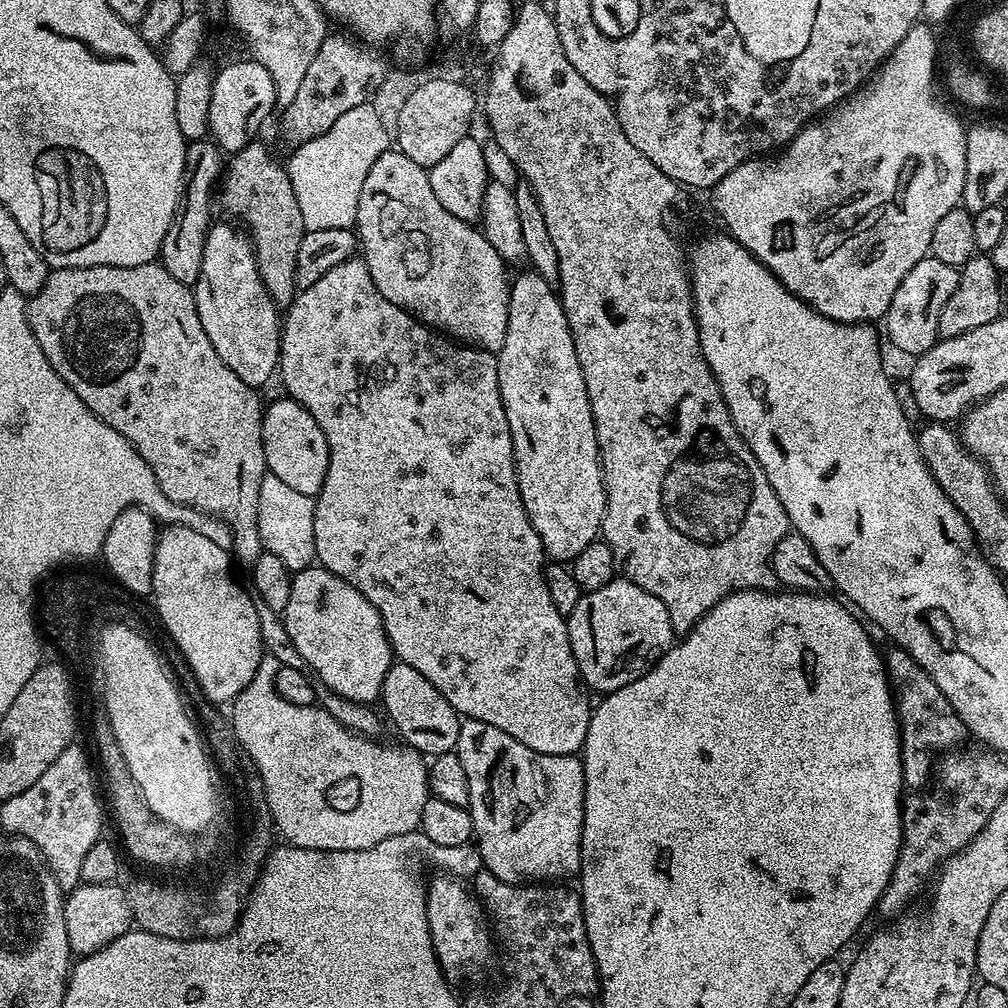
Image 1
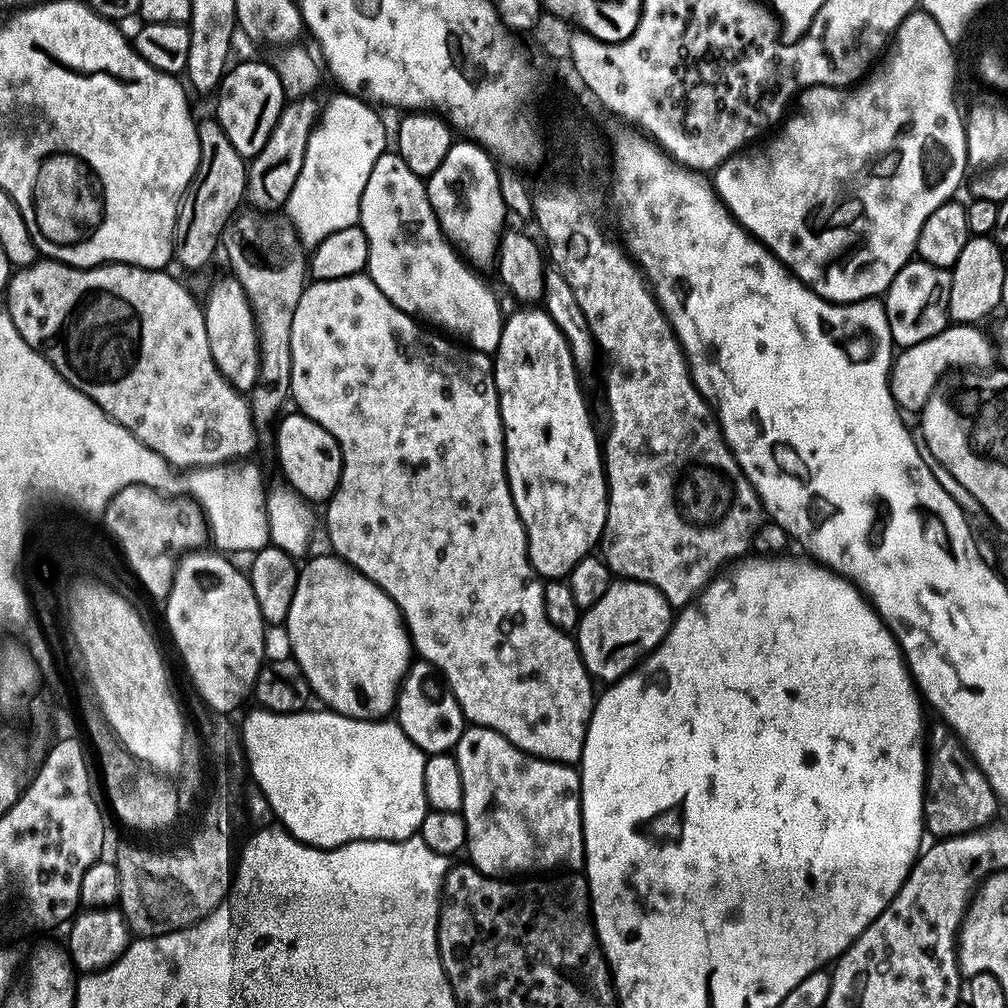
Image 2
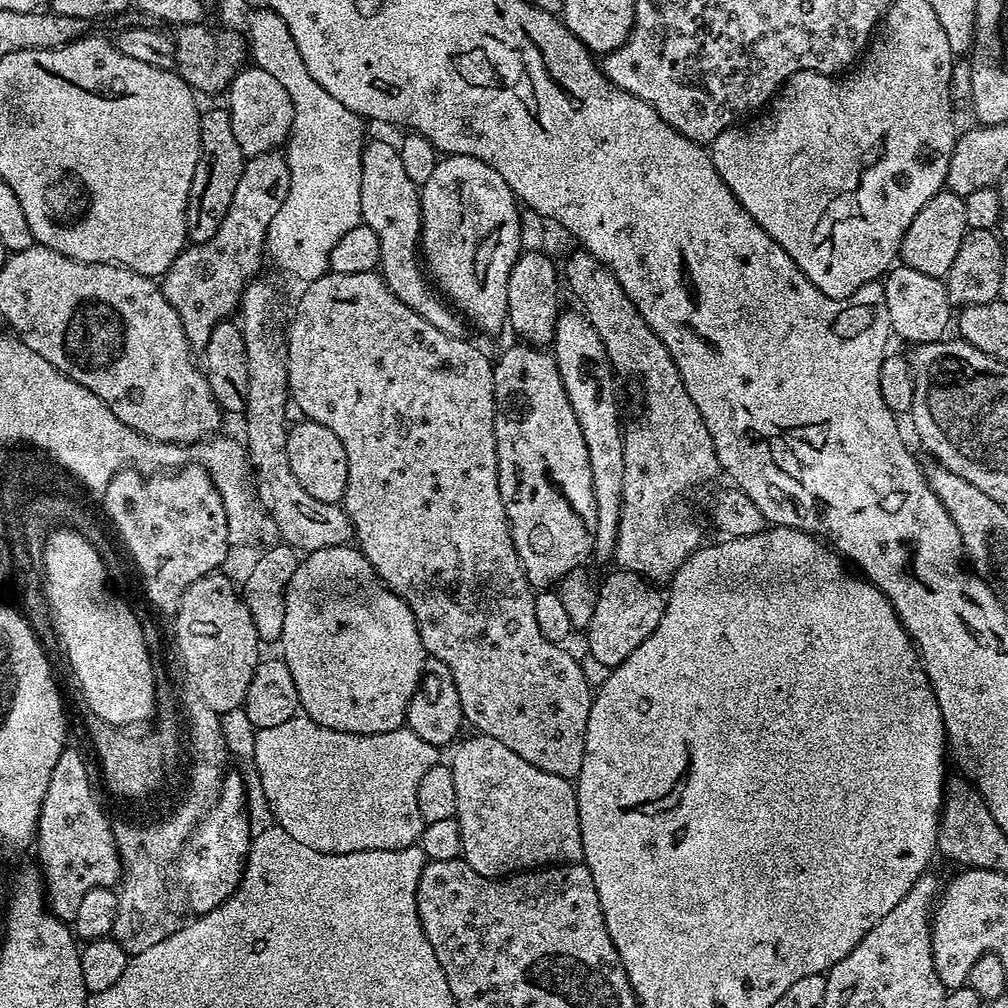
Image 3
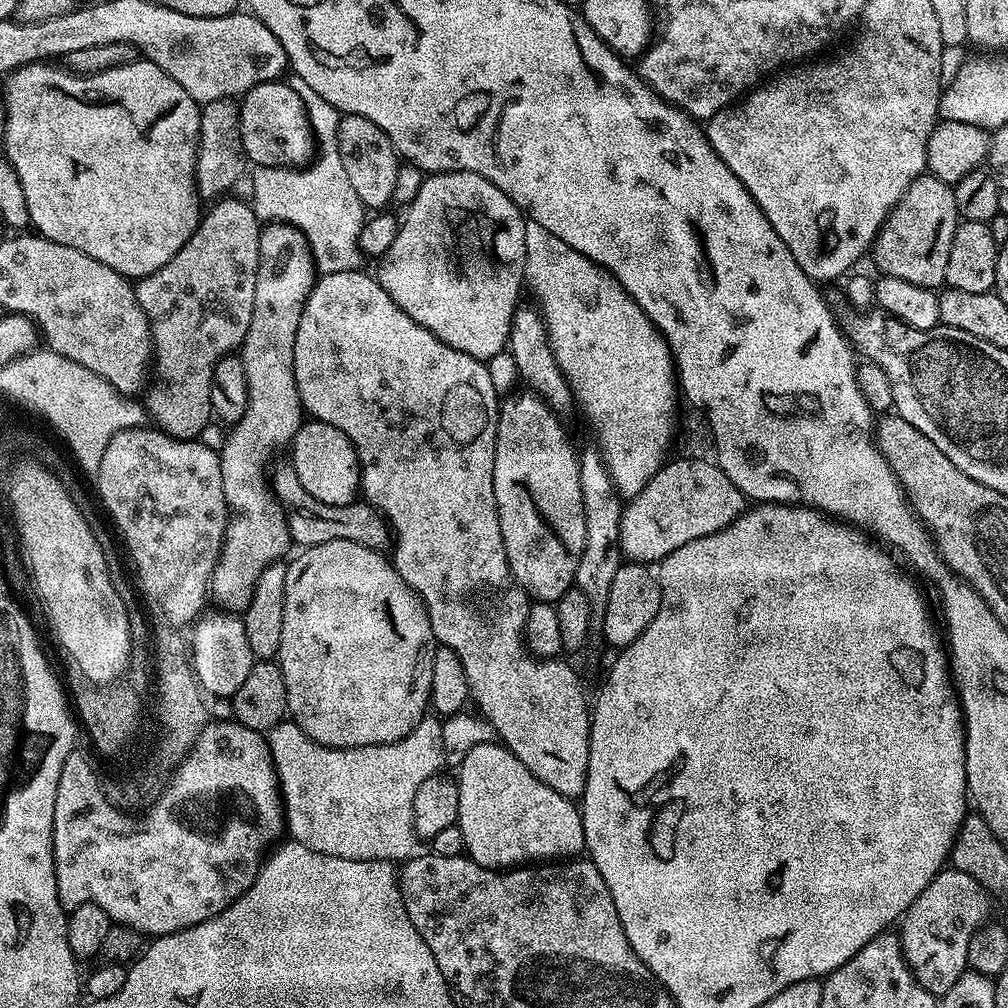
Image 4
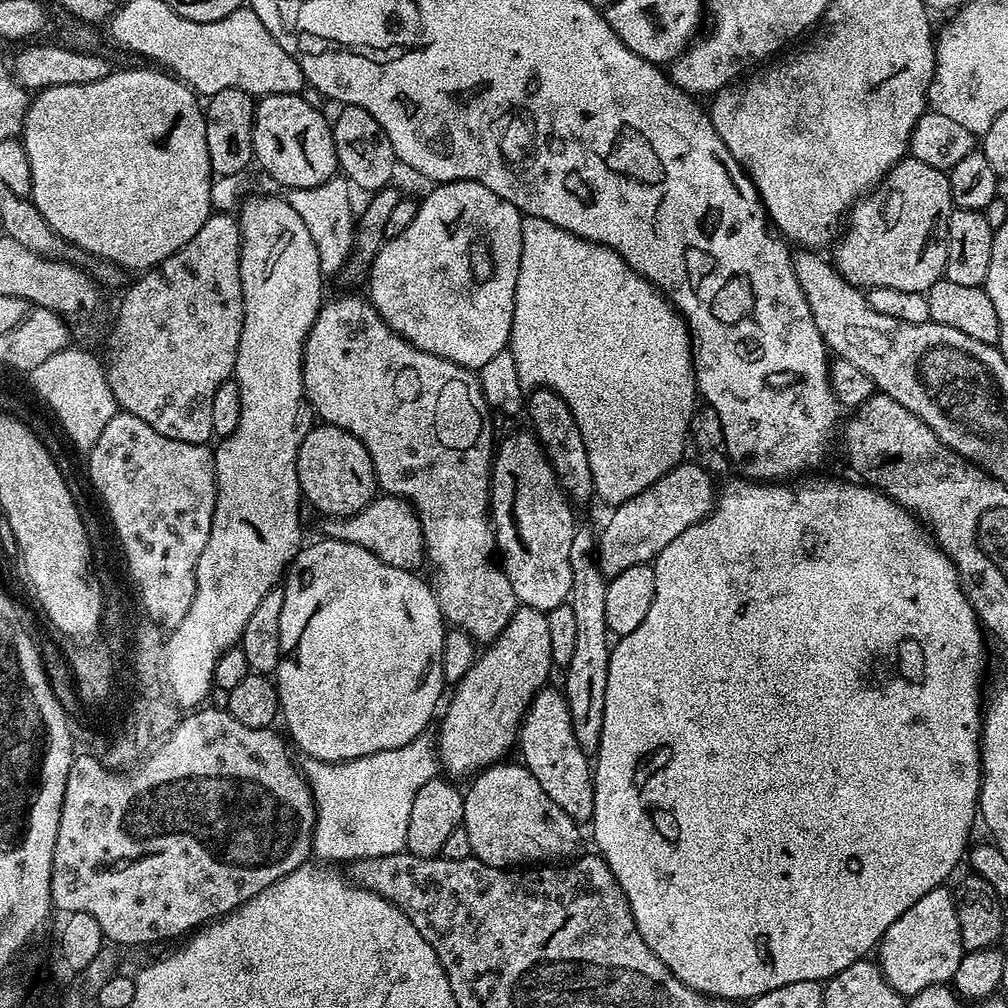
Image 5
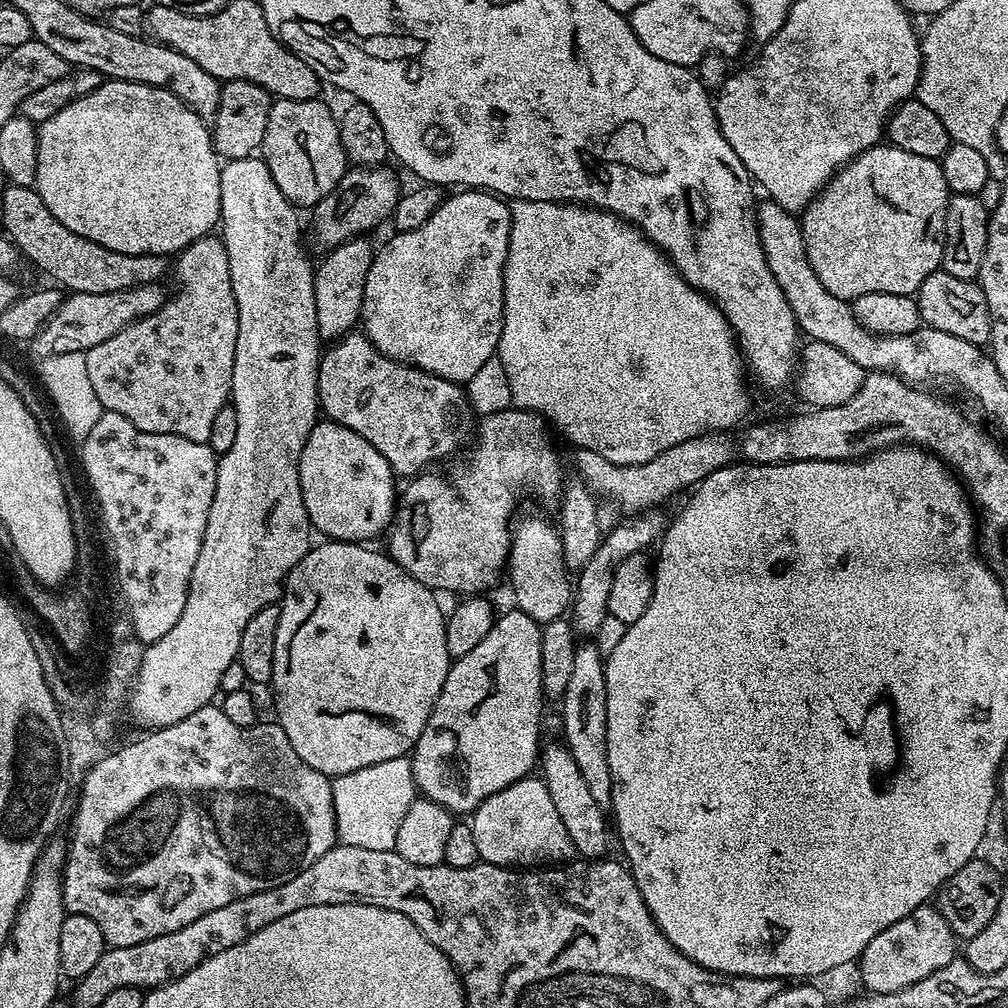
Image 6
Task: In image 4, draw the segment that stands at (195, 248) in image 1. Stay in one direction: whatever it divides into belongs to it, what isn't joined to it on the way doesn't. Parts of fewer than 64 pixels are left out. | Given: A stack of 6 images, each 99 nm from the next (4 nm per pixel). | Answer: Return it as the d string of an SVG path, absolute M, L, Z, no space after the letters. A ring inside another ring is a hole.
M218 98L203 105L200 110L200 142L196 146L196 195L204 202L215 202L228 192L240 180L244 172L246 157L240 137L240 105L232 98Z

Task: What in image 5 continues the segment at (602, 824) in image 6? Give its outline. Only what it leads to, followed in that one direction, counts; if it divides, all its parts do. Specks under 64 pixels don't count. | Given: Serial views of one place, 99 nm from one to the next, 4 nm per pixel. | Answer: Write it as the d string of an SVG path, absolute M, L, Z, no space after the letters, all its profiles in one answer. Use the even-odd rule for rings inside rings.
M548 686L536 693L532 705L520 721L518 752L524 755L524 767L534 774L534 778L538 778L538 786L546 790L547 796L561 810L566 810L566 814L577 822L591 821L594 814L594 768L589 753L582 750L578 738L574 736L574 726L563 691L556 689L555 692L552 686Z

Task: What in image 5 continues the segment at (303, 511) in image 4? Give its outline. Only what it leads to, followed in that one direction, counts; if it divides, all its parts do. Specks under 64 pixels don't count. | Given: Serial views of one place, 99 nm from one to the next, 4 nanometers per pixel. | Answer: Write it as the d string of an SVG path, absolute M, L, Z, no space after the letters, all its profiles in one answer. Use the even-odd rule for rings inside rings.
M380 494L352 516L329 516L321 521L321 537L362 546L362 550L370 550L370 554L382 558L382 562L390 566L416 570L422 564L420 518L414 505L401 496Z

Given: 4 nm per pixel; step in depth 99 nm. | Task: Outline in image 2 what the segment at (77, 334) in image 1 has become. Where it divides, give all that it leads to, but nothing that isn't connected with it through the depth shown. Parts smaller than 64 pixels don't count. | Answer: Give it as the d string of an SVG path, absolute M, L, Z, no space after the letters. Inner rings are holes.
M37 258L30 266L17 268L8 279L6 295L8 304L6 311L18 326L18 334L26 338L26 342L35 352L41 352L49 362L86 398L90 398L105 412L111 420L118 422L122 428L130 430L142 446L154 450L154 454L160 454L164 461L177 470L191 470L194 468L214 468L221 464L239 461L248 458L255 448L258 448L256 439L256 427L252 421L252 406L249 397L239 392L214 366L214 354L210 354L210 338L206 338L206 318L199 299L188 293L188 288L180 280L171 276L171 271L157 270L154 268L139 268L129 264L99 264L93 268L75 268L69 264L63 264L57 260Z

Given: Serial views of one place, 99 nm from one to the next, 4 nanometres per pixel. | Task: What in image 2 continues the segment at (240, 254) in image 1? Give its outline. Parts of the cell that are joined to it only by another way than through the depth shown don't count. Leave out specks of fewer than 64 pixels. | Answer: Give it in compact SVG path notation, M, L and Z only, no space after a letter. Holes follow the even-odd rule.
M225 274L212 284L208 297L203 297L202 307L206 318L206 338L210 338L210 354L214 354L214 366L239 392L251 393L258 380L260 347L256 333L256 319L250 302L236 277Z

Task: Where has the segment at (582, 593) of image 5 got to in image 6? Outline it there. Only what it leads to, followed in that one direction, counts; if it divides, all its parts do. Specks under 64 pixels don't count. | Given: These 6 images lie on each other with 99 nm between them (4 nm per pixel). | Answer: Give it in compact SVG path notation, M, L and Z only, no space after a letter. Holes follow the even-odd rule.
M584 642L574 654L574 670L566 694L559 701L560 720L564 723L563 743L570 750L582 778L590 789L594 802L602 806L612 803L612 783L610 782L610 758L606 758L606 674L605 657L595 648L595 643Z

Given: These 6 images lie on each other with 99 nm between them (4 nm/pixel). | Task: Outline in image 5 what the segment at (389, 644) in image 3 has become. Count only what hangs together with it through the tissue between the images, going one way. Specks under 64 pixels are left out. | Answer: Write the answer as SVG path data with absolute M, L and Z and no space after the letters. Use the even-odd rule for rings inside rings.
M317 539L317 544L301 547L300 552L292 560L292 565L282 581L284 597L282 598L282 622L280 623L280 657L274 673L276 696L280 700L279 715L284 716L284 724L288 727L287 735L292 735L291 743L301 748L305 757L314 760L325 760L327 764L362 758L366 754L378 754L382 750L394 750L398 746L406 746L406 742L414 742L414 738L425 735L429 731L428 723L437 715L441 707L440 695L446 692L446 681L442 674L442 646L446 621L440 612L436 594L432 585L415 571L390 566L382 562L370 550L362 550L362 546L330 540Z

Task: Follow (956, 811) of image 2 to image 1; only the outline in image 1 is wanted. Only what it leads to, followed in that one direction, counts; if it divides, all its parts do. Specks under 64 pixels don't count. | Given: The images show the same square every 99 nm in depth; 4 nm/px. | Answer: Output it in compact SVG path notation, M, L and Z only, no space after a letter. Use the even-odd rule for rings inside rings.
M892 646L889 647L889 652L886 652L886 671L888 673L888 685L892 688L892 698L896 705L896 719L900 721L900 753L902 754L902 762L904 763L904 778L905 781L912 782L912 780L924 780L929 779L930 773L934 768L934 759L932 755L935 754L939 748L948 748L944 750L956 750L961 747L960 744L966 737L966 729L962 718L958 718L958 714L954 710L954 706L950 706L950 702L946 698L946 694L942 694L942 690L938 690L938 686L934 686L934 678L930 678L930 674L926 674L926 670L922 670L922 666L918 666L918 662L914 662L914 658L910 658L910 654L906 654L906 650Z

